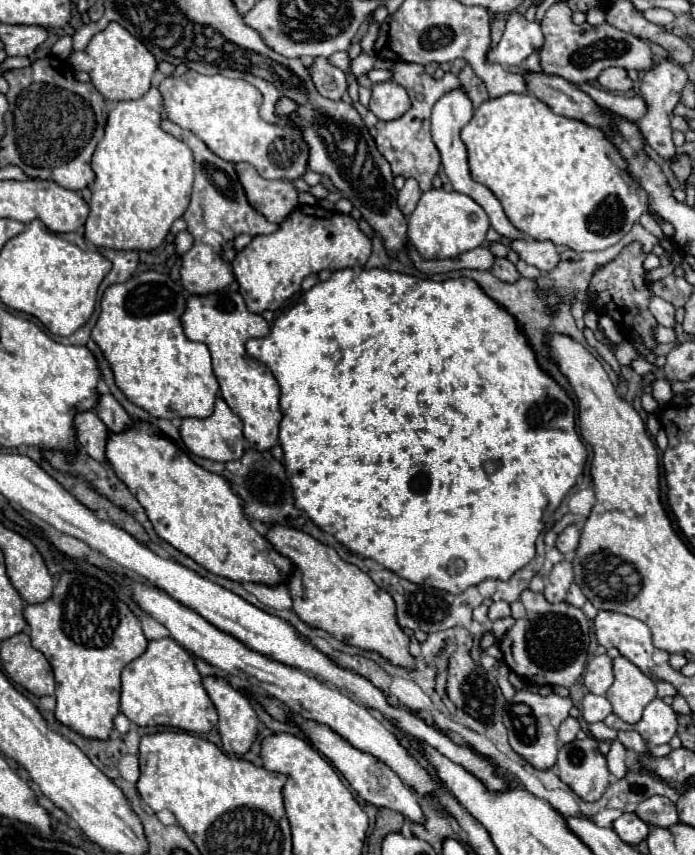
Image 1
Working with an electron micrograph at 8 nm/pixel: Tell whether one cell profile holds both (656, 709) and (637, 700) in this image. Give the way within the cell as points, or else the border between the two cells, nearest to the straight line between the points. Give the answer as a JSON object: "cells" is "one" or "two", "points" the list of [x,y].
{"cells":"two","points":[[612,713],[617,714],[619,718],[622,718],[629,724],[636,724],[641,720],[645,706],[651,700],[658,697]]}

